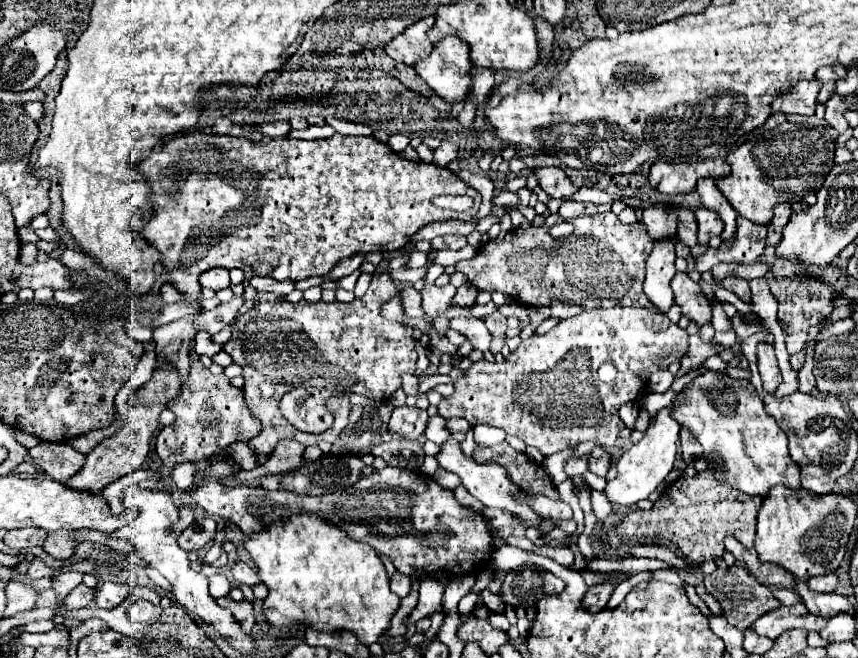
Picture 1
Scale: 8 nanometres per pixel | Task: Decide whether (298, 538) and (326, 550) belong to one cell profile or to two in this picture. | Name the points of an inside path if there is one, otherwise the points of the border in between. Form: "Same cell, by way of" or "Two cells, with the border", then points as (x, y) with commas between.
Same cell, by way of (313, 540)

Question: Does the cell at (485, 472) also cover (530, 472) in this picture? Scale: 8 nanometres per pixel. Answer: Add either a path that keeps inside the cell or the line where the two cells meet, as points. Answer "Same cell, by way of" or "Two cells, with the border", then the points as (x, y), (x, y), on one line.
Two cells, with the border (472, 457), (478, 463), (494, 462), (501, 465), (507, 471), (512, 483), (520, 486), (526, 495)

